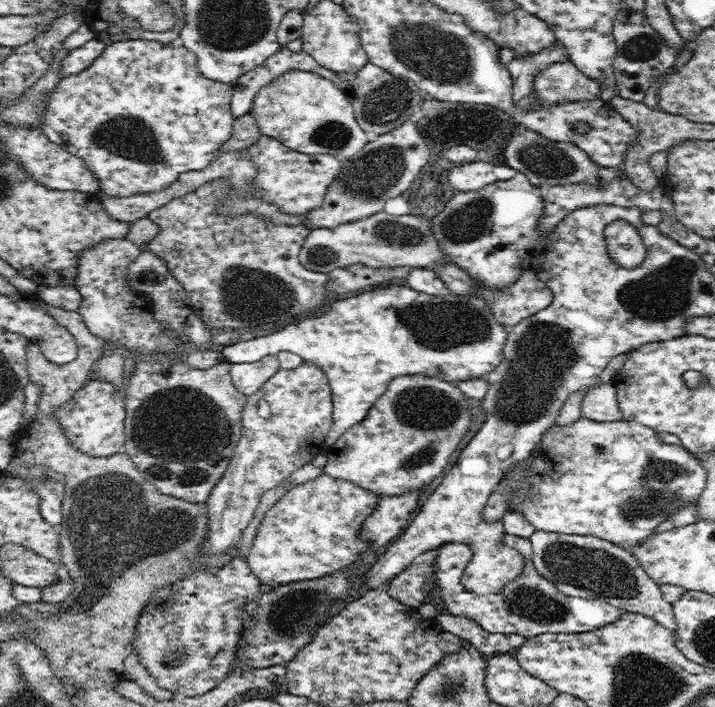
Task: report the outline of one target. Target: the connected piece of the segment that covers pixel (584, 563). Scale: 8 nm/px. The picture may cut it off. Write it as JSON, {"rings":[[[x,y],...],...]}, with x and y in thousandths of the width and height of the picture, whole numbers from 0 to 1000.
{"rings":[[[748,751],[740,764],[745,778],[745,799],[783,839],[825,849],[859,846],[867,849],[869,864],[906,870],[941,894],[945,891],[941,856],[927,847],[922,826],[906,816],[878,774],[825,757],[762,751]]]}

